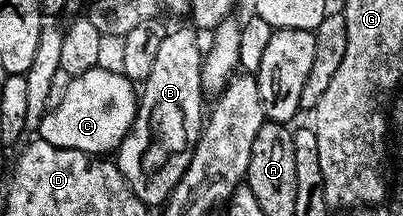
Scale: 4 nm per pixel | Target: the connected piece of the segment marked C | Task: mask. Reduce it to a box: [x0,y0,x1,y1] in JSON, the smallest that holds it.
[37,67,140,156]

